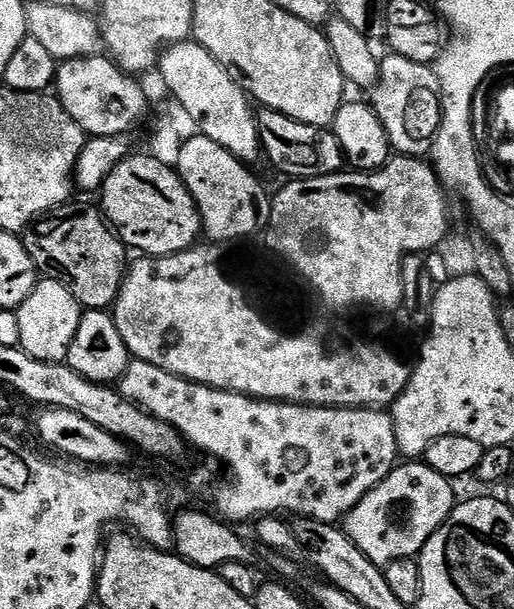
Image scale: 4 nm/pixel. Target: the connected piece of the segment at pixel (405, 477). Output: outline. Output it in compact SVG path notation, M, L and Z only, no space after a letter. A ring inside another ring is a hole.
M404 461L354 506L345 519L347 534L380 568L393 560L415 558L425 548L429 536L445 524L455 509L457 497L451 486L454 486L452 479L441 476L441 472L433 472L426 461Z

